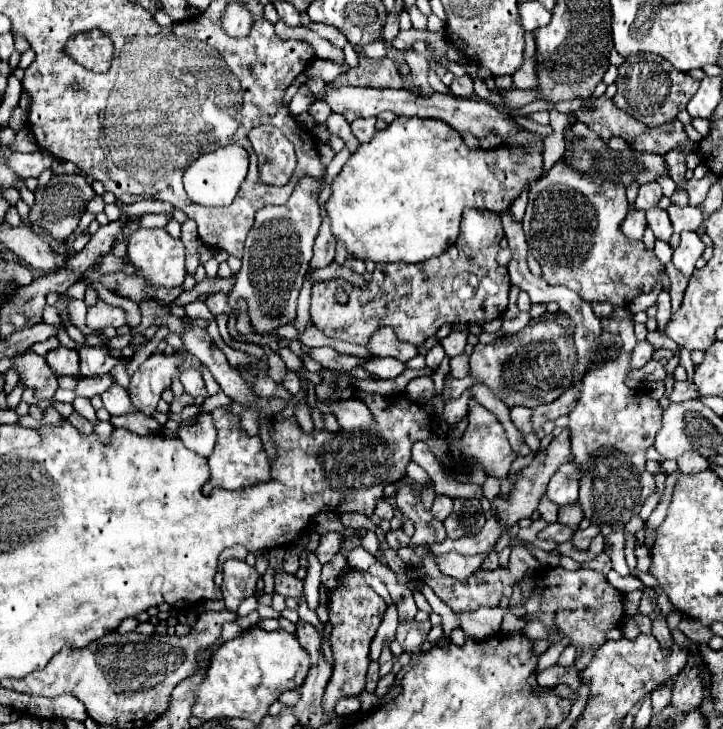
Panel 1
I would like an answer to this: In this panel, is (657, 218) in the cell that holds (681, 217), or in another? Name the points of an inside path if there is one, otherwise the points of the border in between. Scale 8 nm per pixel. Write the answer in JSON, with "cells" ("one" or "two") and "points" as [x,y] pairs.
{"cells":"two","points":[[667,210],[667,213],[669,214],[673,226],[673,234],[672,237],[669,239],[669,243]]}

